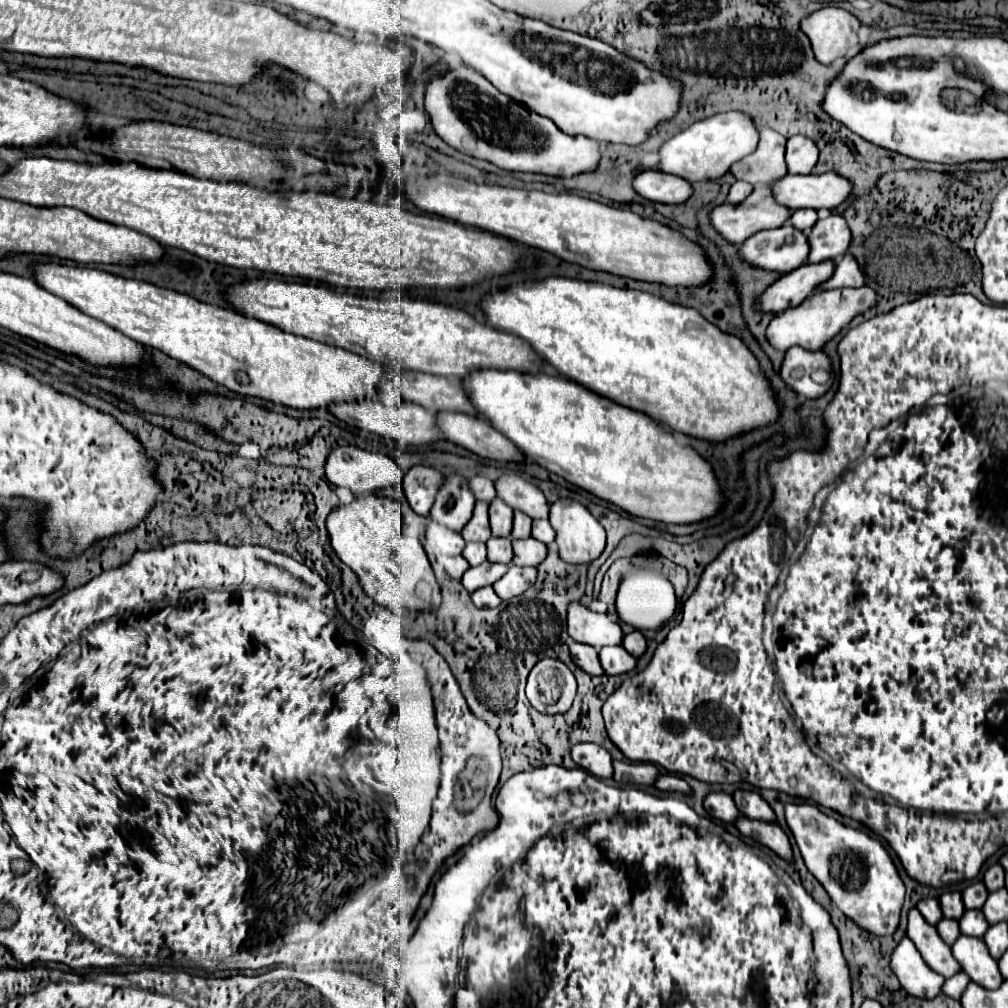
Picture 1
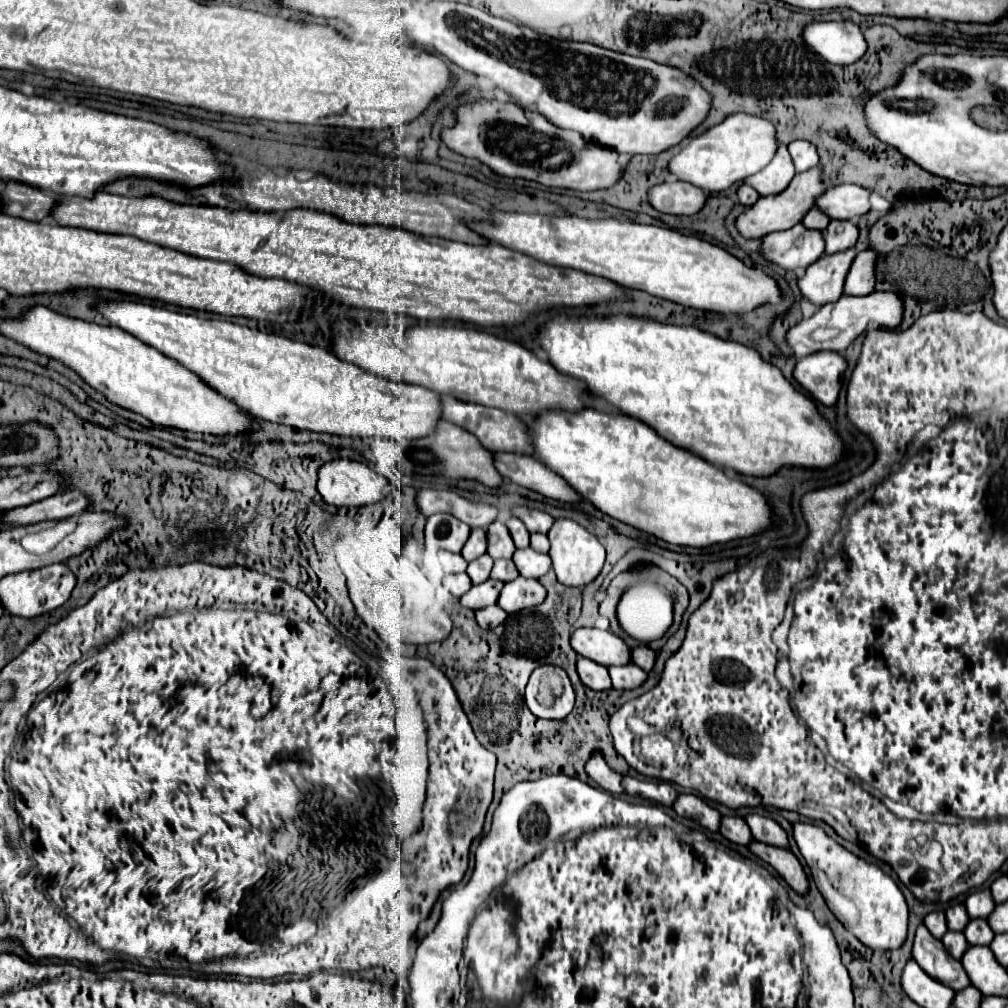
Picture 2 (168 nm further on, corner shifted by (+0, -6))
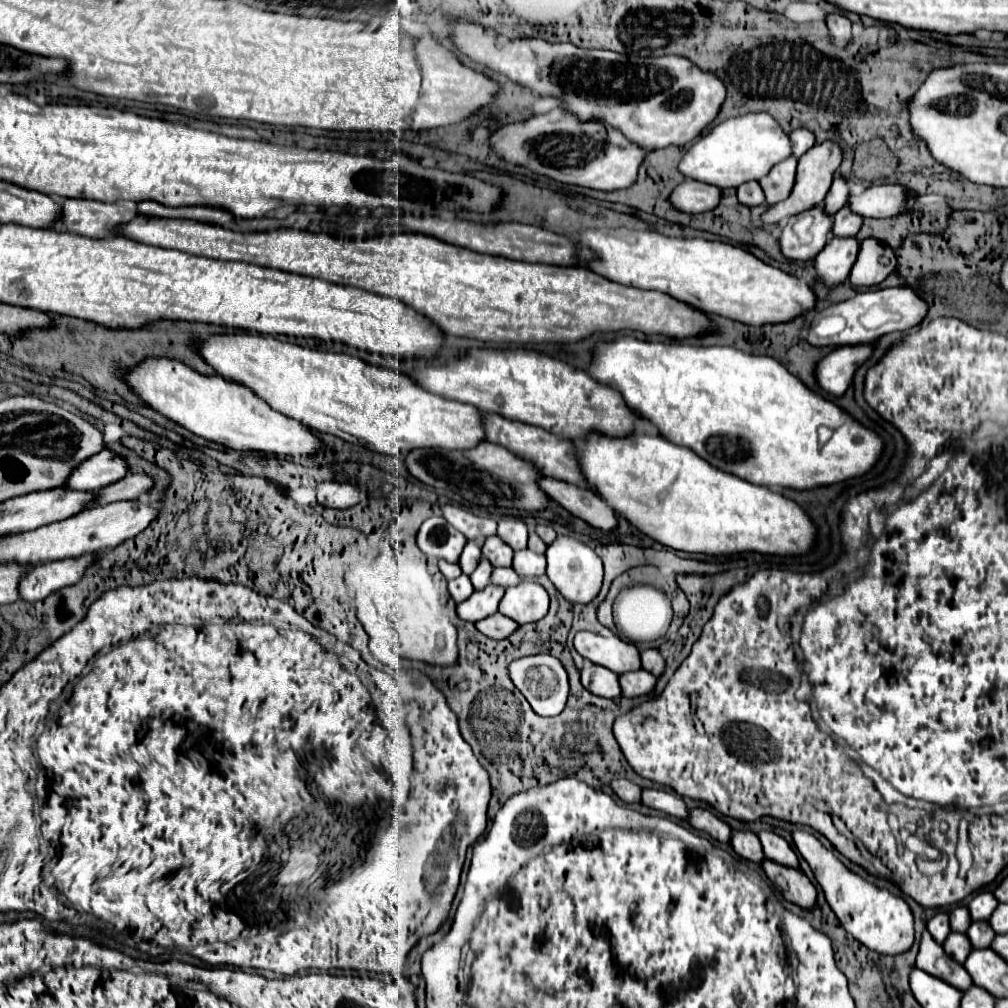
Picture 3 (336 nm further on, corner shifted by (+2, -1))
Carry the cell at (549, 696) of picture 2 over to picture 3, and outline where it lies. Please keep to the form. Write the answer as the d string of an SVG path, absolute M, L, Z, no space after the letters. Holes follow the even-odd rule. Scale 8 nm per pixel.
M551 655L521 657L521 659L515 659L513 663L509 663L507 675L513 681L513 685L525 695L531 709L539 717L555 717L565 709L567 695L569 695L569 683L567 683L567 671L563 669L559 659L555 659Z

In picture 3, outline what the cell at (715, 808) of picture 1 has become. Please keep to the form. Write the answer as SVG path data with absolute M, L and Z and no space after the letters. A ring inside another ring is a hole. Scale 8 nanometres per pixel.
M735 831L733 839L731 839L731 845L733 845L733 849L739 857L743 857L751 863L761 865L761 859L765 859L757 835L751 833L751 831Z

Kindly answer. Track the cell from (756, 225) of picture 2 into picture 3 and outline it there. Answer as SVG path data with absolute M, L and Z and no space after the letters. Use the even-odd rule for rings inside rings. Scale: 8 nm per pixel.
M817 143L815 147L811 147L805 155L801 155L799 159L799 165L797 165L797 181L795 181L795 187L793 187L793 193L787 201L783 203L777 203L777 205L771 205L769 211L763 215L763 221L765 223L779 223L779 221L785 221L787 217L791 215L797 215L805 209L811 209L813 205L819 205L829 187L831 187L831 181L833 181L833 173L839 169L841 165L841 159L843 159L843 151L841 147L837 147L837 143Z

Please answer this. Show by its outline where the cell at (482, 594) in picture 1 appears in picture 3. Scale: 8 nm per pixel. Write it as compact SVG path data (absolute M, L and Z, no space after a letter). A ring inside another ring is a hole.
M495 613L495 615L475 623L475 627L491 639L507 639L509 635L513 635L513 631L517 631L517 623L501 613Z

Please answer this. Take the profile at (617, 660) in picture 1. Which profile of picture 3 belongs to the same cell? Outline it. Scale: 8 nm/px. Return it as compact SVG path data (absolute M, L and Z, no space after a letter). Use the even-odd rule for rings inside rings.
M639 669L639 671L631 671L631 673L619 675L619 683L621 683L623 695L633 699L633 697L641 697L641 695L651 693L655 689L657 679L649 671Z

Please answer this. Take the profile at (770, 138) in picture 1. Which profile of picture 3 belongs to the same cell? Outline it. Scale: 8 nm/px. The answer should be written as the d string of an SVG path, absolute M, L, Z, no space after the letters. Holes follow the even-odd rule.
M789 157L779 165L775 165L771 173L759 181L769 205L781 203L791 195L791 189L795 183L795 167L797 167L797 159Z

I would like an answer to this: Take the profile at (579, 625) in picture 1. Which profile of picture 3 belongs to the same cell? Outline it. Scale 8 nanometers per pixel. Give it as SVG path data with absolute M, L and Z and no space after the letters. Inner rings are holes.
M581 631L575 635L575 649L591 663L603 665L619 675L641 669L639 649L633 643L625 643L615 635L603 637L589 631Z

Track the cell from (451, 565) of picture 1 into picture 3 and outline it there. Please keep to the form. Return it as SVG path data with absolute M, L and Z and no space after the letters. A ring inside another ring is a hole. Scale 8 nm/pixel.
M461 575L461 577L453 579L453 581L449 581L449 593L455 599L455 603L465 601L473 591L475 589L473 589L473 585L471 585L471 581L469 581L467 575Z

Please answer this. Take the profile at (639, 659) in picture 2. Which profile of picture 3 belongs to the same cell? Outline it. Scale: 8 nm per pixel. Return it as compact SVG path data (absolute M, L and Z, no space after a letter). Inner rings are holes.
M647 649L641 653L641 663L643 663L643 669L653 673L655 677L661 677L663 671L665 671L665 659L659 655L657 649Z

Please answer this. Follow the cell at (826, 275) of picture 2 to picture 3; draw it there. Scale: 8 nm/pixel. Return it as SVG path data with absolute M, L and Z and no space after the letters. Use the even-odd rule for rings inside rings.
M833 237L823 251L815 257L815 271L825 285L833 287L849 277L849 271L857 259L859 241L857 239L837 239Z

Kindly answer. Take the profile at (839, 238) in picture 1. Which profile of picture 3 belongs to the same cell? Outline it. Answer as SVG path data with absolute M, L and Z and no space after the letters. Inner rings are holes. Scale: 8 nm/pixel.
M845 205L841 211L837 211L833 219L835 219L833 235L837 235L837 237L855 237L863 225L863 217L853 213L849 205Z

